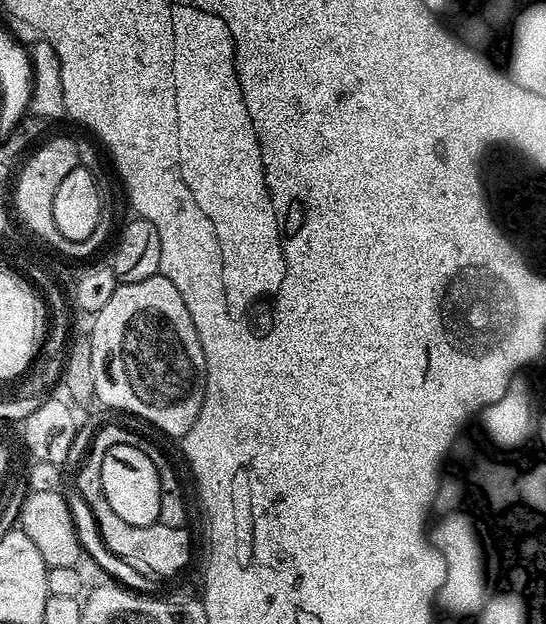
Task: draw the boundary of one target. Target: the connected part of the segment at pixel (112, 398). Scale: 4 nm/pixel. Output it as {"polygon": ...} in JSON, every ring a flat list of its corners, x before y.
{"polygon":[[160,274,143,278,143,282,118,283,106,306,92,317,88,329,91,346,91,374,95,382,94,397,109,408,130,412,149,424,154,424,169,436,184,438,187,430,199,418,199,410,205,397,205,359,203,346,199,346,199,334,195,334,195,322,187,314,187,305,179,290]]}

